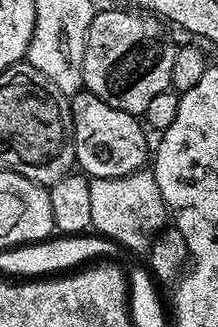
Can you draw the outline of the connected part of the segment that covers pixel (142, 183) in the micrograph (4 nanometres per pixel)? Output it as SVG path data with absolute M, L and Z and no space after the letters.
M143 169L115 179L96 179L91 182L91 228L99 236L105 236L123 248L134 247L141 239L150 241L167 226L168 208L160 197L153 170Z

